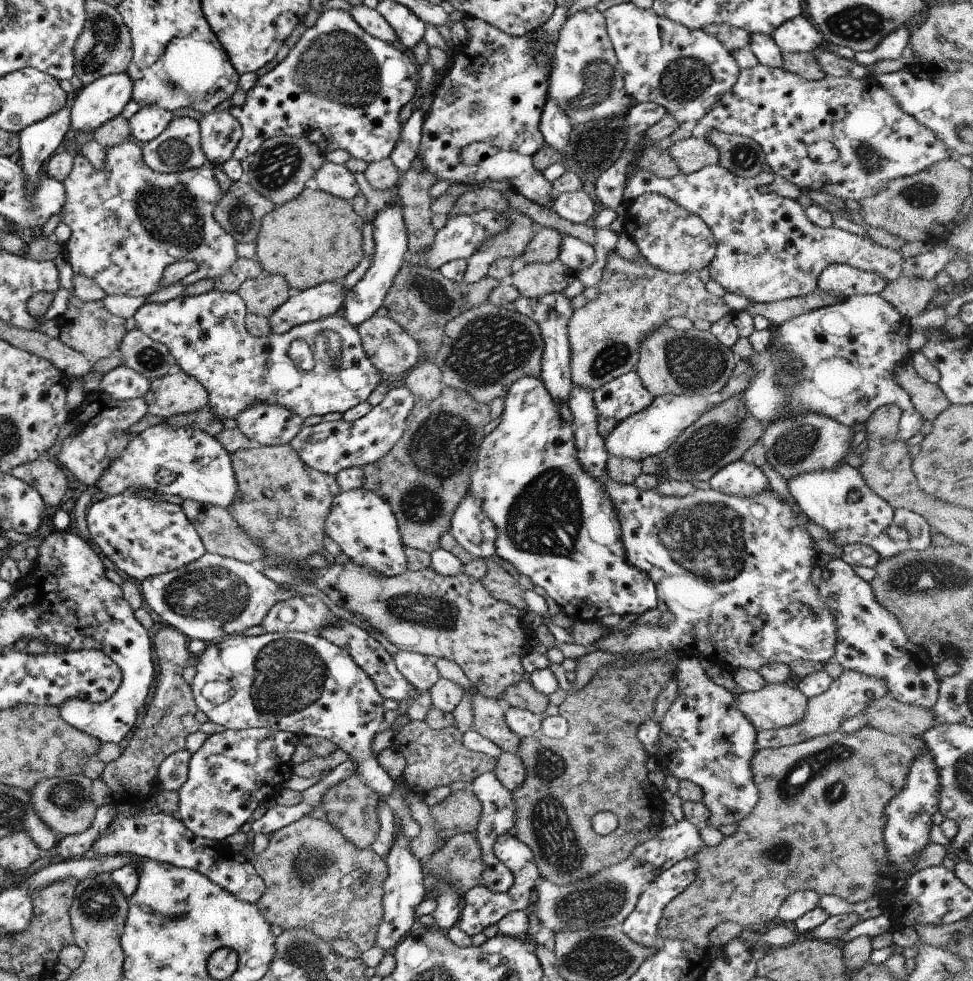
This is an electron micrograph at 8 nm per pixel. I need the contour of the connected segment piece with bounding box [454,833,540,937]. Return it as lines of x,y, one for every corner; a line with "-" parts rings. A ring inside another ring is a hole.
507,833
499,836
493,844
492,852
509,868
513,881
511,887
503,893
493,893
486,887
479,885
478,887
467,890
463,894
465,906
461,908
459,919
454,926
457,926
461,932
467,934
469,937
481,933
485,927
497,923
503,916
506,916
512,911
527,911
530,904
530,893
540,881
531,850
526,848
525,844
519,842
517,838

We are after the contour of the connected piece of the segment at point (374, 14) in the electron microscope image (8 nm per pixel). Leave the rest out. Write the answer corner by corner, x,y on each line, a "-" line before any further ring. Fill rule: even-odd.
364,5
353,6
348,11
348,14
364,32
367,32
367,35
387,43
398,45
398,37
395,35
395,32
379,15
376,9
371,10
371,8
367,8

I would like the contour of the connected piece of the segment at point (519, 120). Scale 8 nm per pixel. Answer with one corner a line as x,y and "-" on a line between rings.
464,17
462,20
463,26
469,35
468,45
454,46
451,48
451,58
449,58
449,65
445,74
441,76
441,80
434,86
432,92
432,102
430,103
428,112
424,116
421,126
420,142
417,152
417,157
422,160
424,170
428,171
436,177
436,180
453,180
455,183
469,183
479,182
485,180
509,183
513,191
521,196
529,199
537,204
551,208
552,200
555,198
555,192
551,183
547,183
541,173
539,173
532,166
531,156
538,152
544,145
542,135
539,133
538,125
540,122
541,107
547,98
548,77
550,74
549,67
547,67
539,58
538,55
532,50
532,40
536,37
536,32
540,29
528,33
521,37
513,37
501,32
497,28
483,23
480,19
473,19

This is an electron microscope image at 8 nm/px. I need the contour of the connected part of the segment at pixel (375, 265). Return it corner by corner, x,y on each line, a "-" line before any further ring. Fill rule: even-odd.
399,200
395,205
381,210
370,218
373,225
373,241
375,241
375,254
371,258
371,265
367,268
365,275
352,287
349,288
344,297
342,305
342,318
353,327
357,327
365,320
375,315
378,308
383,306
384,297
393,283
394,275
402,267
404,255
408,250
406,244
406,229
402,220

